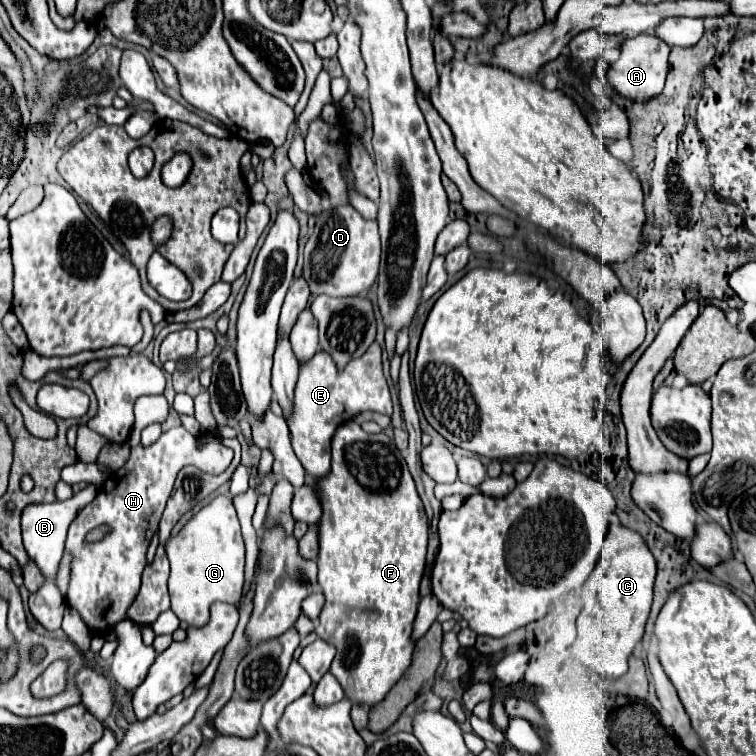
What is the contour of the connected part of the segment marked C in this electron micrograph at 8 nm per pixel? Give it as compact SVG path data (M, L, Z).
M611 525L601 559L581 589L583 609L577 617L577 639L573 643L575 657L601 677L617 679L627 671L627 659L643 637L651 609L655 571L655 557L643 537L635 529Z

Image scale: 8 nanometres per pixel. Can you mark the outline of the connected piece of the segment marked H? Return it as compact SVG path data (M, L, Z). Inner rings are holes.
M173 427L151 447L133 447L129 461L109 475L97 497L73 519L65 543L65 551L73 555L67 603L81 613L91 631L105 633L125 619L125 611L139 591L141 573L147 565L147 547L157 531L179 469L195 465L209 475L219 475L229 467L233 451L221 443L219 435L207 433L201 449L197 443L199 437L191 435L185 427ZM99 525L109 525L111 533L99 543L87 545L85 535Z

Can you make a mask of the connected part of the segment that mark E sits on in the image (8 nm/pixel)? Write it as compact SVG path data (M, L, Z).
M373 343L363 357L353 359L343 373L337 371L335 361L325 351L319 351L307 365L301 365L295 387L295 411L287 423L293 451L311 479L329 475L331 439L335 429L363 411L379 411L385 415L391 415L393 411L389 387L381 371L381 347L377 343Z

